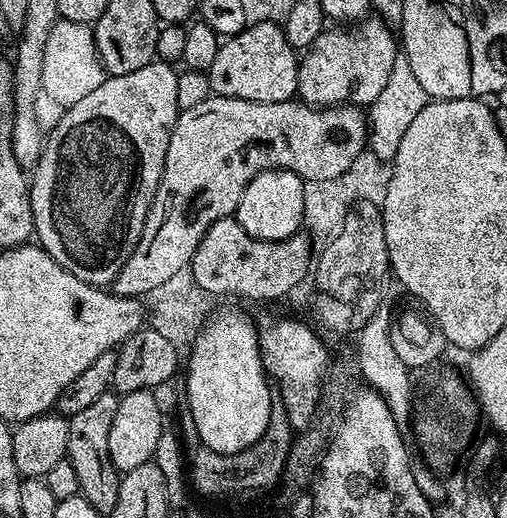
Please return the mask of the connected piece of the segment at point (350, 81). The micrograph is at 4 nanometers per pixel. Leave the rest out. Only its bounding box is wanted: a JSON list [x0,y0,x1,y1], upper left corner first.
[296,18,398,108]

